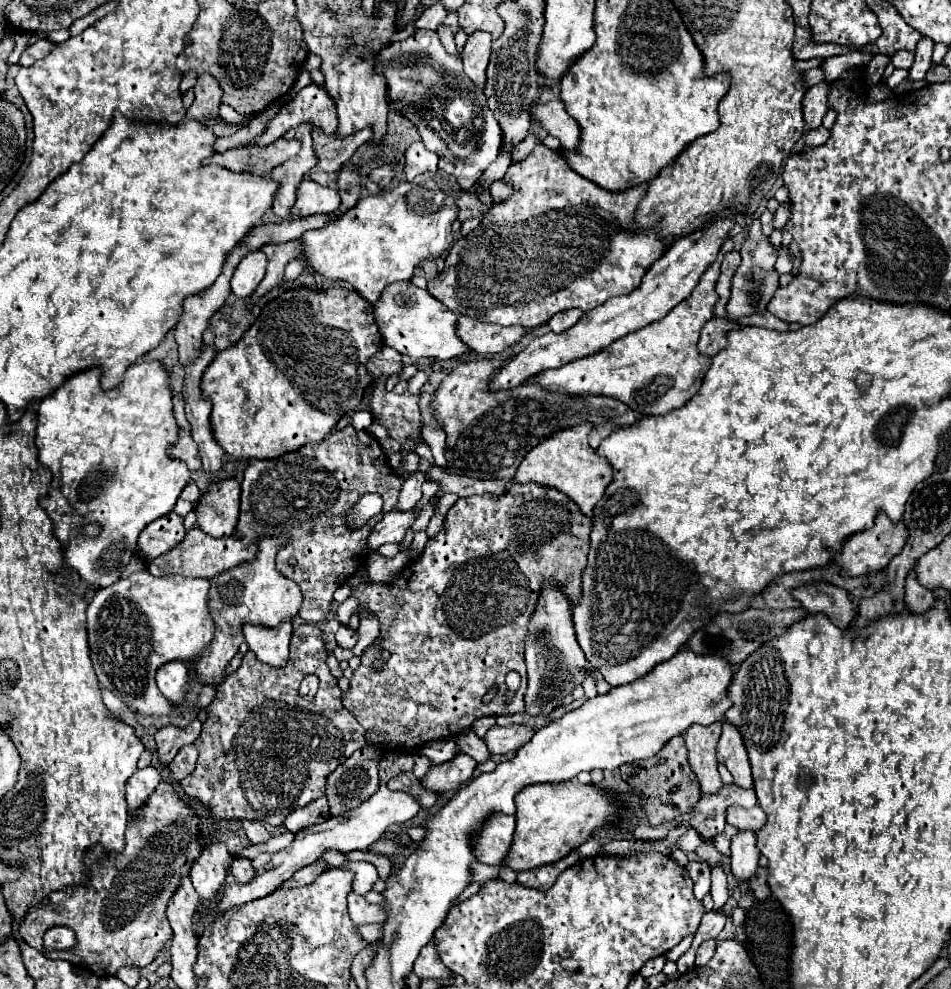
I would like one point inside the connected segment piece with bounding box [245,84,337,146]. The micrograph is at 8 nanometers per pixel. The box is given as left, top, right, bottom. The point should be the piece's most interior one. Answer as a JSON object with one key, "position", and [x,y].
{"position":[313,105]}

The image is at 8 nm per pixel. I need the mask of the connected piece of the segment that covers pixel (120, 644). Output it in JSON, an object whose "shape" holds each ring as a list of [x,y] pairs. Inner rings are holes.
{"shape":[[[147,570],[133,572],[127,578],[111,584],[109,588],[97,590],[87,606],[87,642],[91,650],[91,662],[95,674],[107,690],[115,692],[131,710],[143,716],[163,716],[171,714],[173,706],[161,696],[155,684],[155,670],[171,660],[197,658],[201,650],[211,642],[215,626],[207,612],[207,592],[209,580],[205,578],[185,578],[185,576],[161,576],[155,578]]]}

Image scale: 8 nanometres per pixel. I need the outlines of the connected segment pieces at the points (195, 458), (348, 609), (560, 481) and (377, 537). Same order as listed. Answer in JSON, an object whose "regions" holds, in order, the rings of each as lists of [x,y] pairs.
{"regions":[[[[179,430],[177,442],[171,444],[169,452],[167,452],[173,460],[181,460],[187,464],[189,470],[199,470],[201,468],[201,456],[199,456],[199,448],[191,438],[189,430]]],[[[349,598],[347,602],[343,602],[343,604],[337,608],[335,620],[337,620],[339,624],[347,624],[349,618],[351,618],[351,614],[357,610],[357,606],[359,606],[359,602],[357,602],[355,598]]],[[[581,424],[579,428],[569,428],[563,432],[553,434],[551,438],[543,440],[535,450],[531,450],[525,460],[519,464],[515,476],[511,478],[513,484],[539,484],[545,488],[555,488],[563,494],[567,494],[577,506],[579,510],[589,516],[593,506],[601,500],[607,484],[613,480],[613,472],[611,466],[597,456],[595,450],[589,448],[587,444],[587,436],[591,432],[591,424]]],[[[391,510],[383,516],[383,520],[379,520],[373,528],[371,534],[367,536],[367,554],[375,552],[379,546],[387,544],[387,542],[395,542],[401,544],[405,538],[407,528],[415,522],[415,514],[413,512],[397,512]]]]}

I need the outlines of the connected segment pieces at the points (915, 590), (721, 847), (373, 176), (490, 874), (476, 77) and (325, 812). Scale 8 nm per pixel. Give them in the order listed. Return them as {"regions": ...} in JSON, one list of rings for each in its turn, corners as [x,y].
{"regions":[[[[911,572],[911,576],[907,576],[907,588],[905,588],[905,604],[907,610],[913,614],[923,614],[933,606],[933,592],[919,586],[915,580],[915,572]]],[[[725,824],[725,830],[721,832],[721,834],[717,834],[715,836],[715,840],[713,840],[713,846],[721,852],[721,854],[725,854],[725,856],[729,856],[729,846],[731,846],[731,836],[737,832],[737,828],[731,828],[729,824]]],[[[379,166],[377,170],[373,170],[371,174],[369,174],[369,180],[373,180],[373,182],[377,182],[379,186],[389,186],[391,184],[391,180],[393,180],[393,168],[391,166]]],[[[473,862],[473,864],[471,864],[471,874],[473,874],[473,880],[485,882],[485,880],[497,878],[499,868],[497,868],[497,866],[485,866],[485,864],[481,864],[481,862]]],[[[475,32],[475,36],[471,36],[463,48],[461,56],[465,74],[477,84],[485,84],[489,54],[491,54],[491,38],[487,36],[487,32]]],[[[319,798],[303,808],[297,808],[295,812],[291,812],[285,820],[283,820],[283,826],[289,830],[289,832],[299,832],[301,828],[305,826],[311,826],[311,824],[317,824],[319,820],[327,820],[329,814],[329,804],[327,804],[327,798]]]]}

